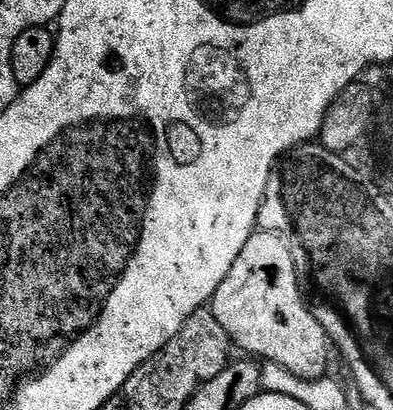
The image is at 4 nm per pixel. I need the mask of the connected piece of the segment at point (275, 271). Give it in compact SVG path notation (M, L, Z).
M255 230L248 245L240 249L236 265L220 281L212 300L216 321L224 325L231 344L258 361L284 365L296 377L320 379L327 374L332 344L320 321L312 317L302 293L302 284L285 239L271 231Z

